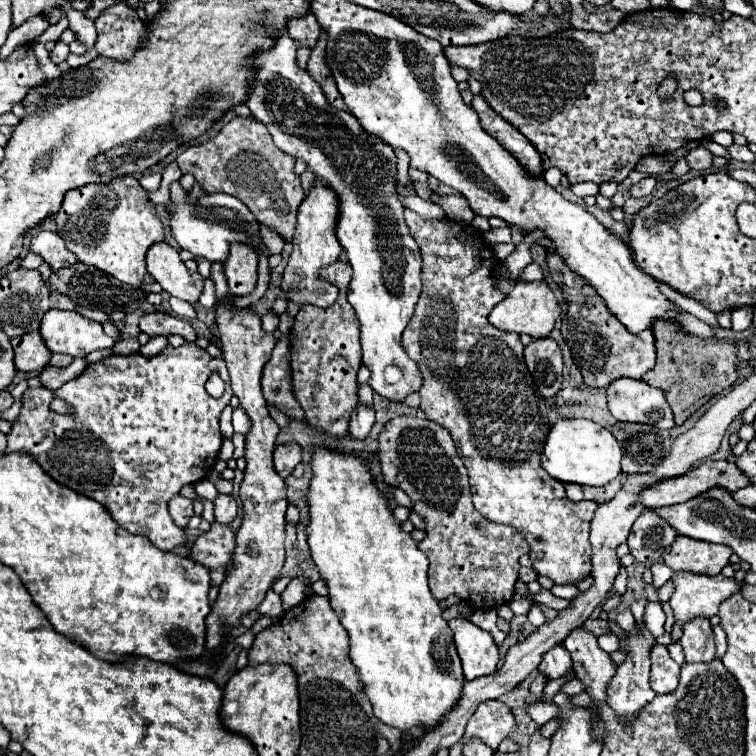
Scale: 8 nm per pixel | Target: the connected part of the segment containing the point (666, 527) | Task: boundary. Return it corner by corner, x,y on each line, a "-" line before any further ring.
643,510
643,516
635,520
629,532
627,544
637,562
651,566
653,562
661,560
665,552
669,552
675,536
675,528
667,520
657,516
655,510

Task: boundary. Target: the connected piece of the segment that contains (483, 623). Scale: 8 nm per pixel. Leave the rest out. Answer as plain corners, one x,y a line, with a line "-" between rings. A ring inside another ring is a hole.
475,610
475,614
471,616
471,622
475,624
475,626
479,626
479,628
483,628
483,630
487,630
491,636
493,636
493,640
495,640
495,644
497,646
501,646
503,644
503,640
505,640
505,632
501,632
499,628
497,628
497,612
495,610
491,610
491,612
487,612
487,614
483,614
483,612
479,612
479,610

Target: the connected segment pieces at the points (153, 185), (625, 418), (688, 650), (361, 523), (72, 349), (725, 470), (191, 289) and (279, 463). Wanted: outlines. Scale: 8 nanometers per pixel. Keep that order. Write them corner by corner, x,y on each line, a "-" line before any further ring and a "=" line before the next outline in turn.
147,174
147,176
141,176
141,178
139,178
139,184
141,184
143,188
147,188
149,192
159,190
159,184
161,184
161,174
=
619,378
607,386
609,410
621,422
641,422
657,428
673,428
673,412
659,388
643,380
=
691,620
683,628
681,646
685,652
685,662
709,662
715,658
713,628
709,620
=
321,448
315,452
311,466
313,480
307,494
307,534
311,556
321,572
321,578
325,578
329,586
331,606
349,634
349,660
357,668
365,694
373,704
373,714
383,724
401,730
403,746
399,754
405,754
419,744
419,740
413,738
407,730
421,728
427,734
429,730
437,728
443,718
459,704
465,682
451,628
441,618
443,608
429,590
429,560
417,548
417,542
411,538
411,534
403,532
393,520
385,496
379,494
371,482
369,470
359,458
=
55,308
45,312
39,334
53,354
87,356
101,348
113,348
115,344
115,340
103,332
101,322
=
705,460
703,464
699,464
697,468
689,470
687,474
681,474
681,476
673,476
673,478
665,478
665,480
659,480
647,488
643,488
639,492
639,500
645,508
661,508
661,506
671,506
671,504
679,504
679,502
687,502
689,498
713,488
713,486
723,486
731,492
739,490
739,488
745,488
749,486
751,480
749,476
745,476
745,472
741,472
733,462
727,462
727,460
=
167,242
153,244
147,250
147,270
165,292
189,304
195,304
203,292
203,276
199,272
189,272
179,252
=
281,444
273,452
273,460
275,460
277,474
281,478
287,478
293,472
293,468
301,462
301,446
299,444

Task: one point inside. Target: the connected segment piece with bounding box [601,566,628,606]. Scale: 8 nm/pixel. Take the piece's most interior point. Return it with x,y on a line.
619,587

